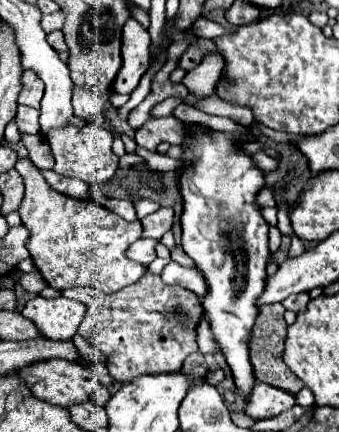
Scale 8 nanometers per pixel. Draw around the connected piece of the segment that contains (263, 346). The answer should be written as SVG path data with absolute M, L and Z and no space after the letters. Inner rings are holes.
M271 303L271 305L261 305L259 307L259 317L257 317L257 325L253 327L253 335L251 335L251 363L255 369L255 377L261 383L267 383L271 387L289 391L289 393L297 393L299 389L303 389L303 381L297 379L297 375L283 363L283 343L287 337L287 323L283 319L285 307L281 303Z

